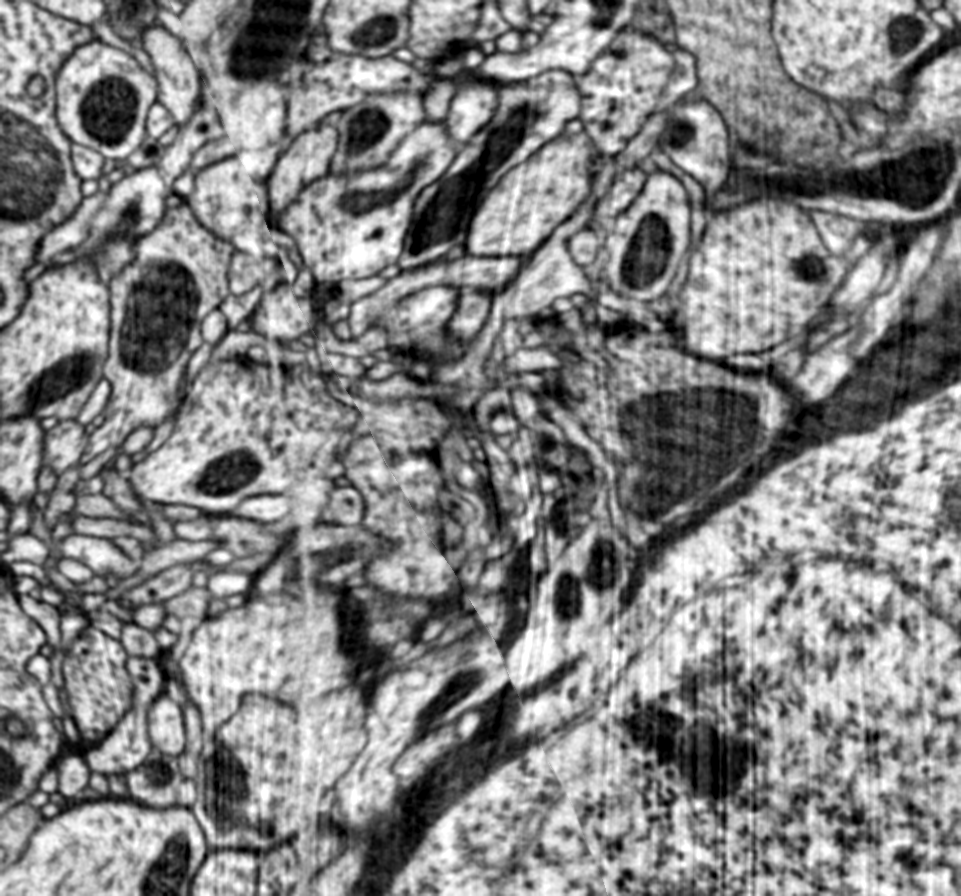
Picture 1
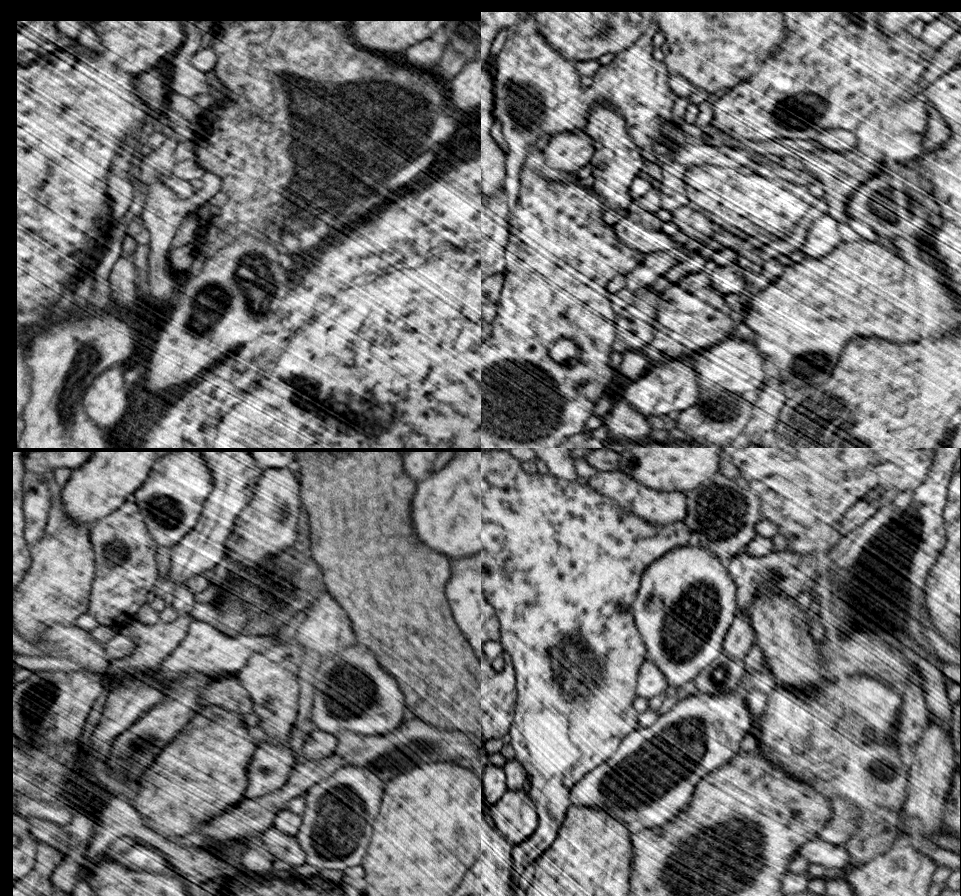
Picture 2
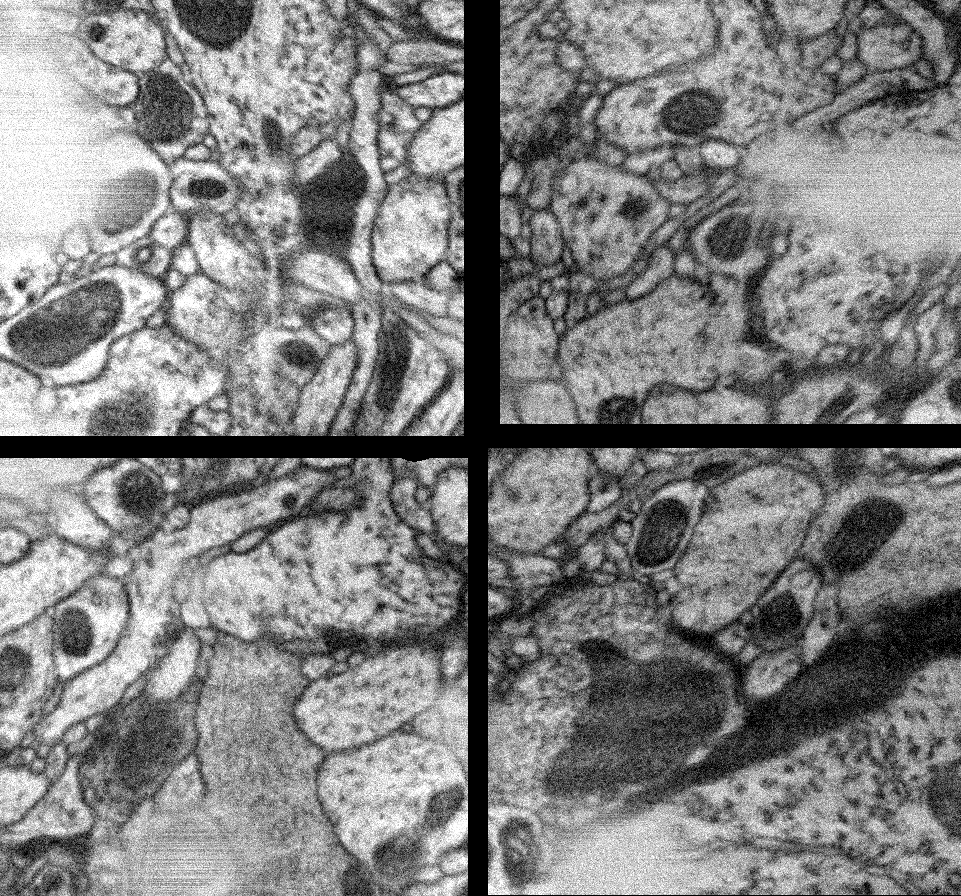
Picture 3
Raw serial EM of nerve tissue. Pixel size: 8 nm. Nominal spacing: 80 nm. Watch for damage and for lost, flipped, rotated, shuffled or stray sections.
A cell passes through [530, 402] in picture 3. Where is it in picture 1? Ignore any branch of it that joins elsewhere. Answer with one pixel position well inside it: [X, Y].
[166, 726]

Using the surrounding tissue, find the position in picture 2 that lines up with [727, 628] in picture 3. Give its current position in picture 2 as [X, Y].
[416, 51]

